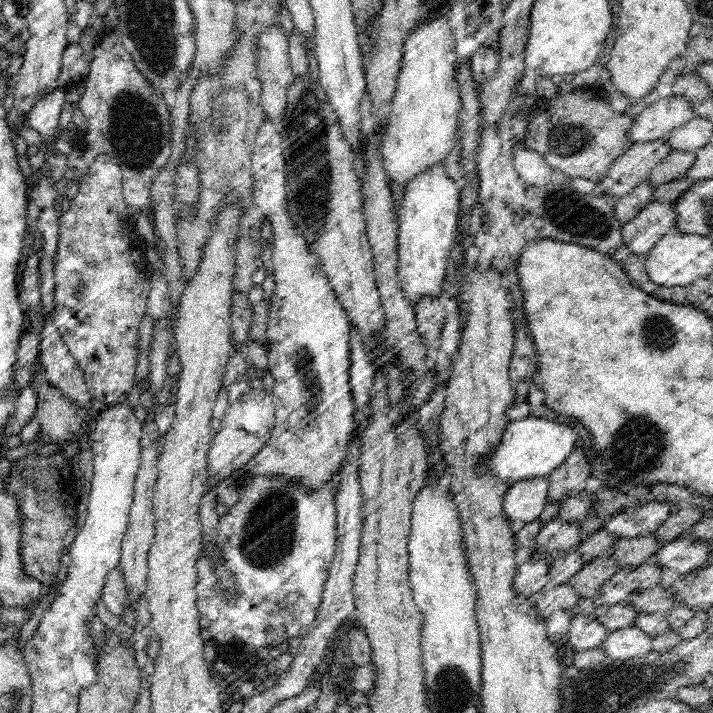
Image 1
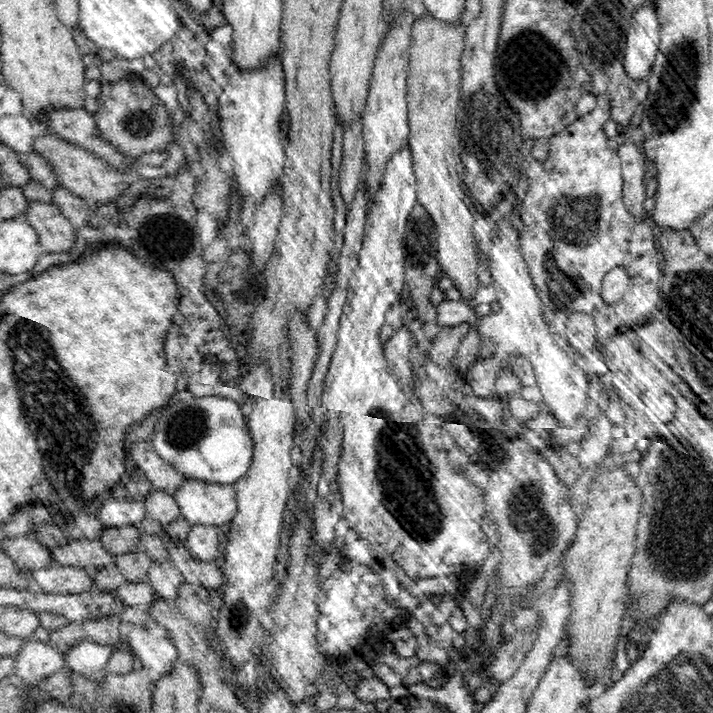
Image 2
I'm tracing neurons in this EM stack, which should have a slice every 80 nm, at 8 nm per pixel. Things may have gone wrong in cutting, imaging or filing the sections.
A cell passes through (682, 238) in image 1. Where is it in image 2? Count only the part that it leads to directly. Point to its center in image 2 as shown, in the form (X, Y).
(15, 247)

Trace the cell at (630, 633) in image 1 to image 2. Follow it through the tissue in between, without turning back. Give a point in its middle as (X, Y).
(91, 661)

